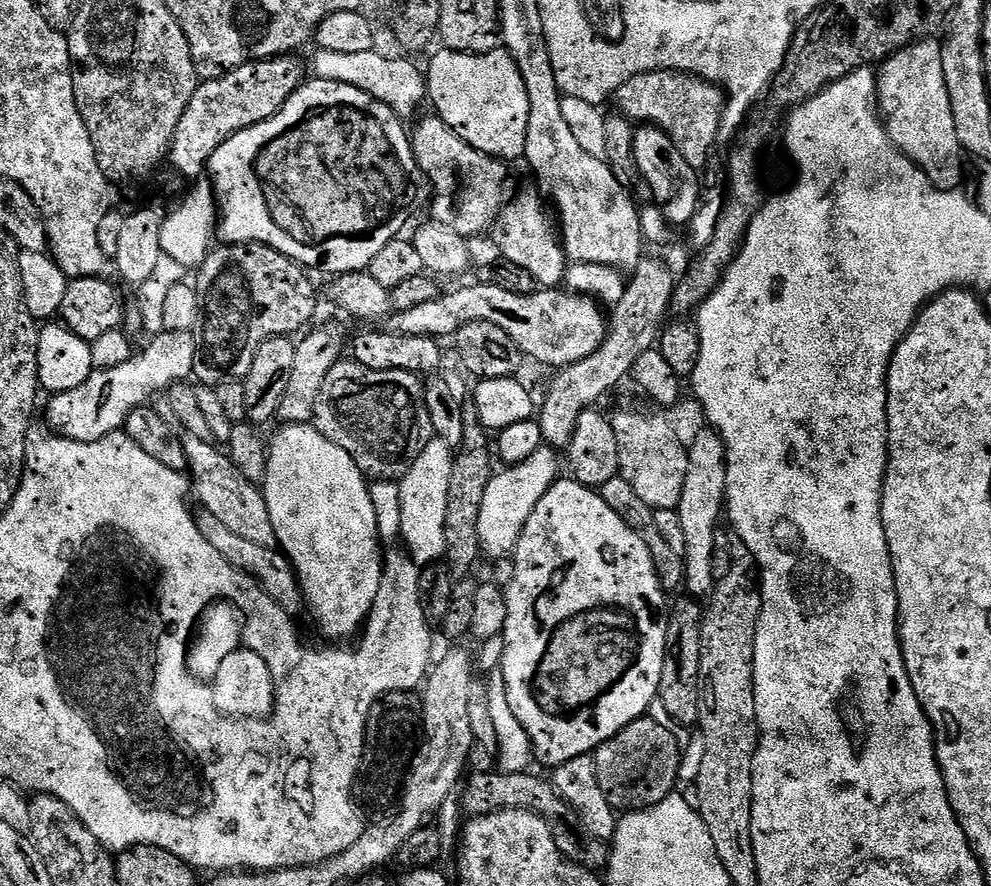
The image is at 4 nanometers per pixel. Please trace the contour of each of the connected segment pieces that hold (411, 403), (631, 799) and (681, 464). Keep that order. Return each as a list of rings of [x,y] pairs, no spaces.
[[[341,362],[332,367],[332,375],[322,386],[322,390],[318,394],[318,402],[316,403],[316,414],[314,417],[314,427],[326,437],[330,442],[334,442],[334,446],[338,446],[342,450],[346,450],[346,454],[350,454],[350,458],[358,466],[358,470],[363,472],[369,481],[401,481],[404,475],[412,469],[412,463],[422,455],[426,442],[433,439],[434,433],[431,429],[432,419],[427,408],[424,407],[424,394],[420,384],[421,377],[410,372],[375,372],[369,368],[364,368],[361,364],[355,362]]]
[[[648,719],[630,722],[594,753],[598,786],[602,786],[602,794],[606,794],[612,809],[620,814],[641,812],[662,802],[673,795],[672,787],[680,776],[680,744],[675,734],[667,728],[667,723]]]
[[[620,412],[611,417],[622,461],[622,475],[634,486],[634,494],[650,509],[679,509],[688,473],[688,448],[681,445],[667,425],[664,414],[643,416],[640,412]]]

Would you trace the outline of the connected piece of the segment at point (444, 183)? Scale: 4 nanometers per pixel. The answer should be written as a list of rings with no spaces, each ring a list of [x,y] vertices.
[[[431,115],[422,119],[412,134],[412,154],[433,190],[442,198],[452,199],[450,208],[440,206],[432,214],[440,225],[460,237],[457,239],[470,240],[466,238],[474,238],[487,231],[489,233],[510,199],[509,193],[504,193],[509,165],[474,150],[458,138],[439,115]]]

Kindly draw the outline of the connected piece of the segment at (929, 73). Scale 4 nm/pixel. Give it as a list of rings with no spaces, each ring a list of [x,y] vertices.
[[[936,38],[920,40],[888,57],[879,65],[876,90],[878,104],[886,121],[886,131],[897,153],[904,155],[905,152],[928,175],[929,182],[936,187],[933,189],[959,189],[960,179],[964,176],[965,153],[960,147],[958,130],[954,126],[953,111],[950,106],[950,94],[947,93],[946,78],[943,77],[941,41]]]

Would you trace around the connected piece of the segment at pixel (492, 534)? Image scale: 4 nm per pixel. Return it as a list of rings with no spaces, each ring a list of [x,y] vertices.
[[[541,446],[530,458],[505,469],[506,472],[502,474],[498,472],[493,475],[483,496],[482,509],[478,518],[480,548],[485,557],[500,560],[503,556],[509,557],[515,551],[530,514],[534,512],[538,502],[559,477],[560,466],[554,455],[556,455],[554,448]]]

